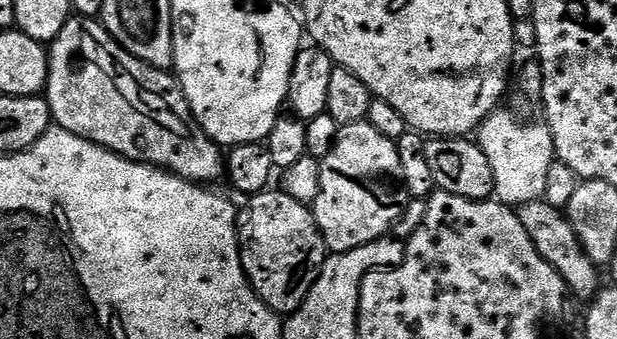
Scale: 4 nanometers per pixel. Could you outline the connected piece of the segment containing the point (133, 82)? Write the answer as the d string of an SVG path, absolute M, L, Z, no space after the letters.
M72 16L60 36L49 43L50 75L44 97L50 105L53 125L84 140L103 146L121 158L169 170L189 182L214 184L224 174L224 154L218 143L200 129L190 111L178 79L173 73L158 70L132 56L106 31L101 21L85 16Z

